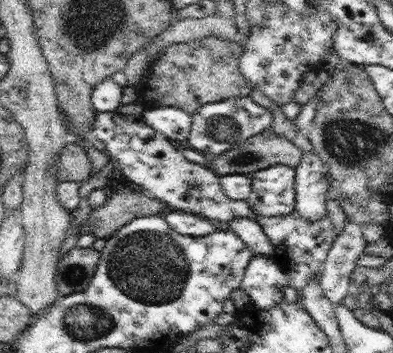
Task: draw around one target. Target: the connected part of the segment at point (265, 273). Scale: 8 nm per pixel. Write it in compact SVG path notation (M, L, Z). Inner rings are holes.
M255 255L250 260L240 287L250 296L252 304L262 311L269 311L283 302L284 288L290 285L290 274L281 268L279 258Z

